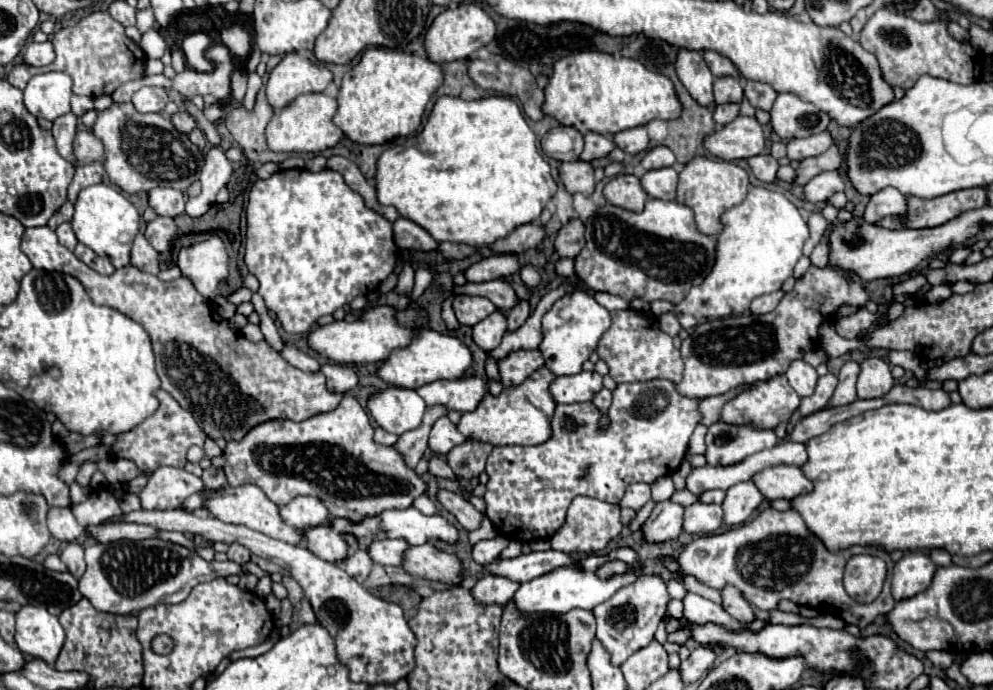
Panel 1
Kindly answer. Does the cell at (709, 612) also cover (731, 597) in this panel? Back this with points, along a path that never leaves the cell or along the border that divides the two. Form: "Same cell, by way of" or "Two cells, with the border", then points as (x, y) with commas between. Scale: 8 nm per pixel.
Two cells, with the border (721, 603), (722, 608), (732, 618), (740, 620), (740, 622), (751, 622), (755, 619)

